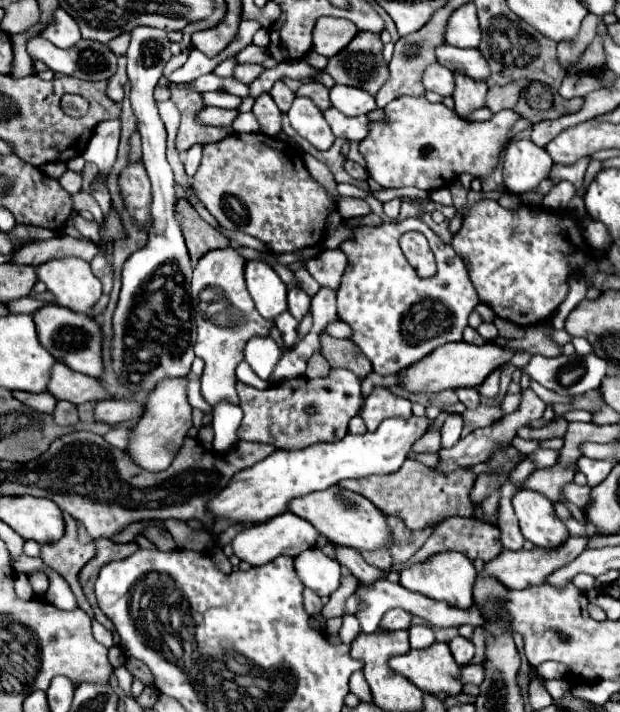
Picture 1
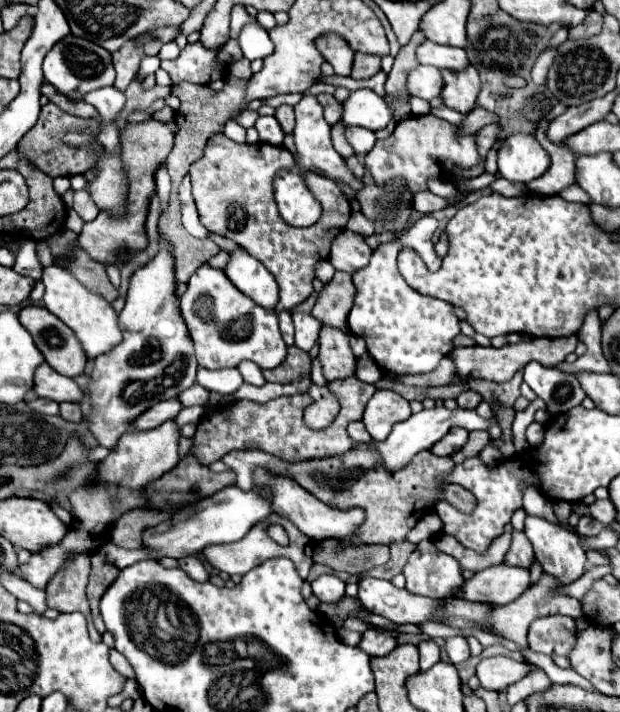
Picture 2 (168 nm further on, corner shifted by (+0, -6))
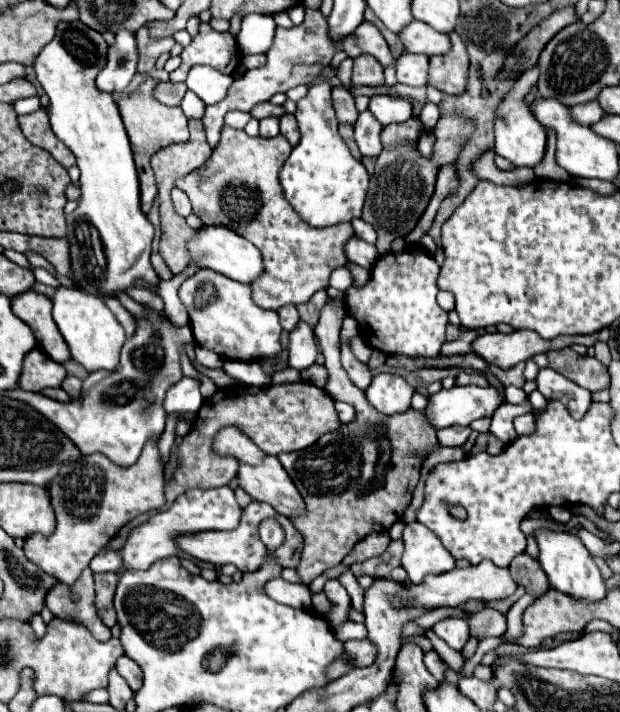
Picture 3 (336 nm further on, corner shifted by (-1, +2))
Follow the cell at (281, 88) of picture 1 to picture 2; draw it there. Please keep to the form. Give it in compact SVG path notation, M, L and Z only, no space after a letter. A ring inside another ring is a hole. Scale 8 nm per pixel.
M281 105L281 107L277 107L277 121L279 121L279 125L281 125L281 129L285 131L285 133L293 133L293 127L295 127L295 113L293 113L293 107L289 107L289 105Z

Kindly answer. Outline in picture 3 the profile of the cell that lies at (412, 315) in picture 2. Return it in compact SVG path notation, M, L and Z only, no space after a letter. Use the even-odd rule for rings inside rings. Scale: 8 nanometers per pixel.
M420 245L406 247L404 251L388 251L380 255L370 271L364 287L350 287L344 295L346 311L358 321L360 337L386 355L404 357L438 357L446 341L448 313L436 303L436 275L440 267L432 255Z

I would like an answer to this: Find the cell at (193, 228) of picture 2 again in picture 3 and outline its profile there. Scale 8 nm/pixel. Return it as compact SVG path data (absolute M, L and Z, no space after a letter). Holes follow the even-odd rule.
M178 187L172 189L172 203L174 203L174 209L176 209L178 215L188 217L192 213L192 205L190 205L188 195L182 189L178 189Z

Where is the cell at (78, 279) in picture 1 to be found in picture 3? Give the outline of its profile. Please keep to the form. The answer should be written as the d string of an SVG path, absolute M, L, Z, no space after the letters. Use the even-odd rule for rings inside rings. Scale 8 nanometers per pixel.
M56 287L52 295L54 303L54 321L64 337L64 341L70 347L70 355L74 361L84 365L88 371L96 369L116 369L118 355L124 345L126 333L124 327L118 323L118 319L112 315L112 311L104 305L104 301L96 295L80 293L78 289L70 287Z

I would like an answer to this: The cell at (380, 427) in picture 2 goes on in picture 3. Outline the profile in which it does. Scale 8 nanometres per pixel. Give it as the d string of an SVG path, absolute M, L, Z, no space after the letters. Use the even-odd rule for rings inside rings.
M392 373L376 375L370 387L366 389L368 401L382 415L396 415L408 411L412 393L414 389L400 375L392 375Z

